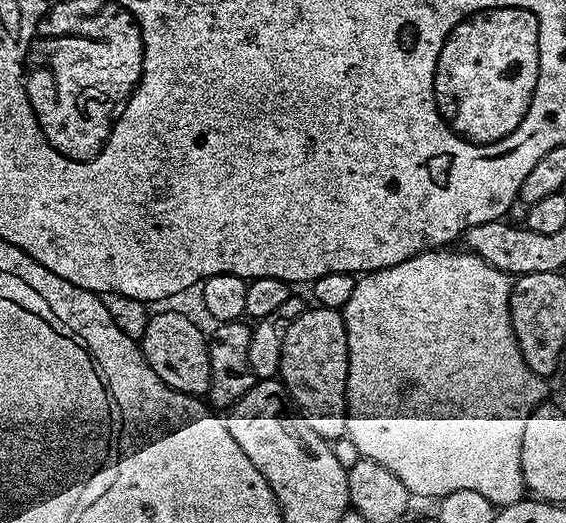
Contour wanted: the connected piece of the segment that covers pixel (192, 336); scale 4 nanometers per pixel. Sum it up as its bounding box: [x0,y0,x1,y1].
[141,311,211,396]

